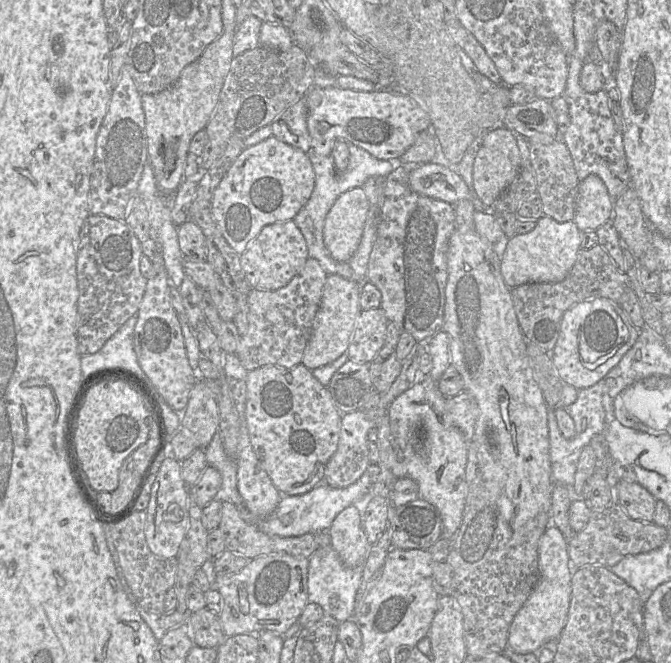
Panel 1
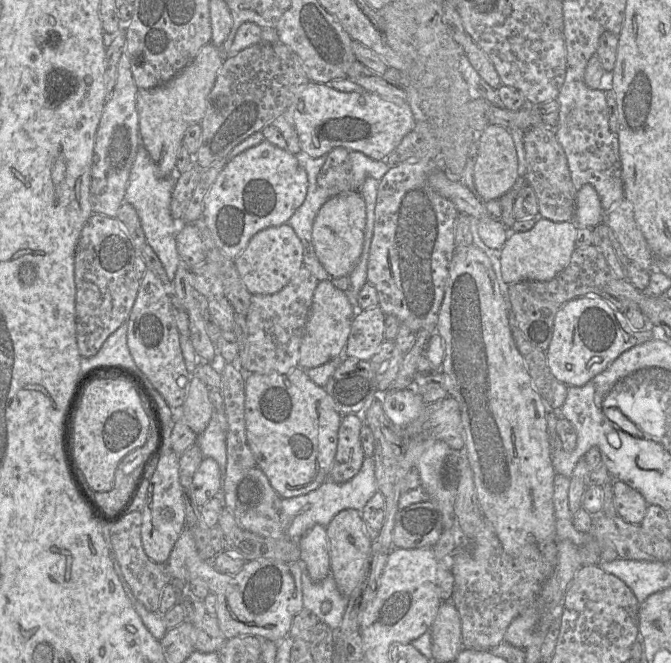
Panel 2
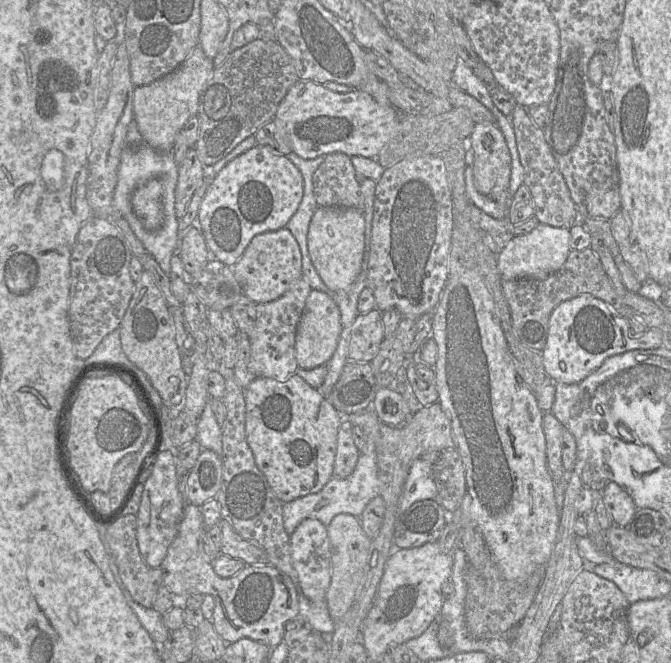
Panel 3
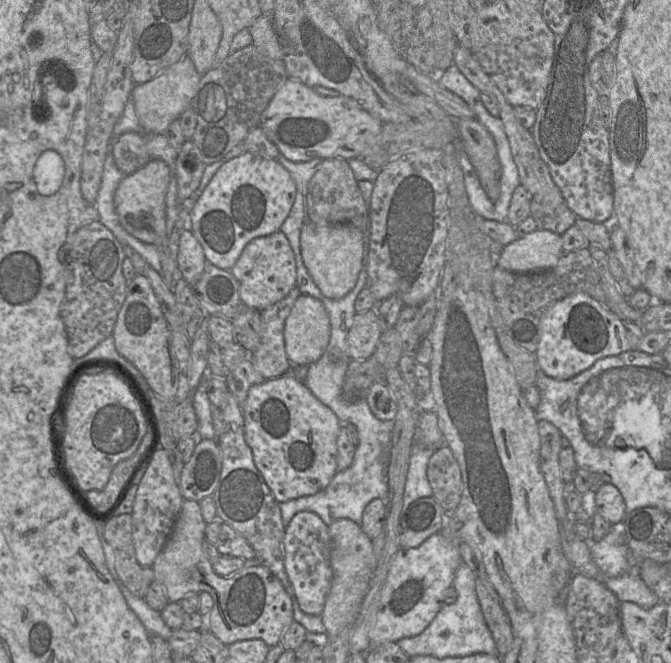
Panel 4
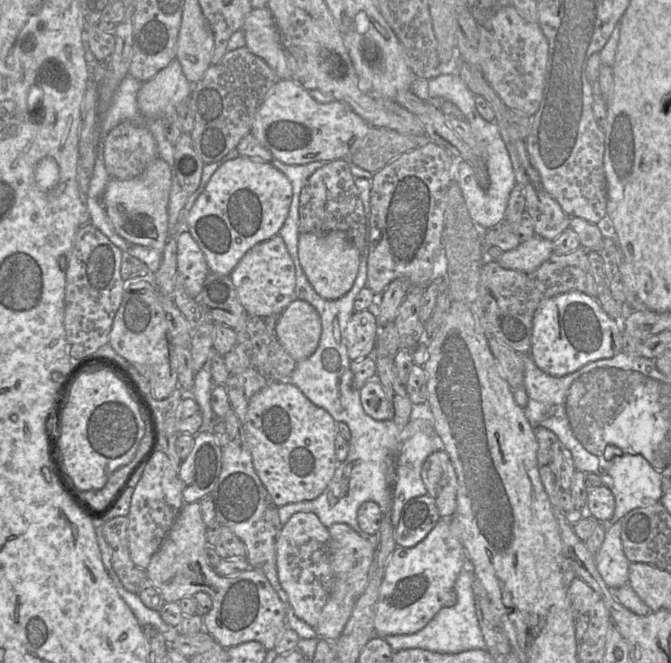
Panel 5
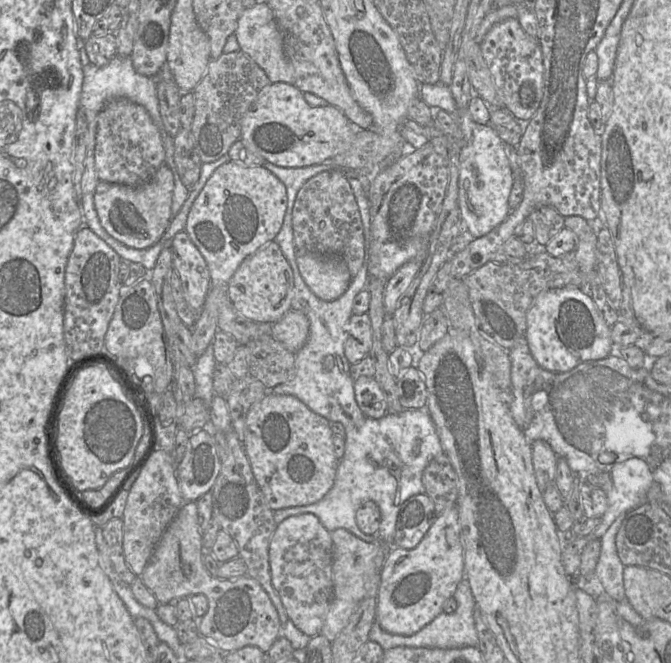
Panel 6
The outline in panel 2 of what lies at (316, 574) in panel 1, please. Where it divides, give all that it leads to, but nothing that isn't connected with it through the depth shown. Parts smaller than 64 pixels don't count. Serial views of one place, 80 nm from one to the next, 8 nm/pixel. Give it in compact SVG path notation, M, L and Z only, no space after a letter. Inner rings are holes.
M302 566L302 599L304 609L313 612L319 621L327 624L331 629L339 628L347 608L348 598L343 596L331 574L320 581L313 581L307 570ZM329 602L331 608L328 613L323 613L321 605Z

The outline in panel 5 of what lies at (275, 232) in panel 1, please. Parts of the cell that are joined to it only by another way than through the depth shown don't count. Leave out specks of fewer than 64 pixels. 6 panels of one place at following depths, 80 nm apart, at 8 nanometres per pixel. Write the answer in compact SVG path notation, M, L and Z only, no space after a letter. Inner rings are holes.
M277 234L253 246L230 274L239 302L249 316L280 315L295 297L295 266L284 240Z

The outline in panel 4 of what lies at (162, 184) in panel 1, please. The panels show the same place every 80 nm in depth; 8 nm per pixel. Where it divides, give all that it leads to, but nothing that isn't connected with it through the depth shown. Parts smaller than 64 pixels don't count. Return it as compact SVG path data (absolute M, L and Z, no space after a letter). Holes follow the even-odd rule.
M188 55L165 69L152 80L134 85L131 99L143 128L143 133L165 134L169 125L188 108L196 93L202 75L199 74Z

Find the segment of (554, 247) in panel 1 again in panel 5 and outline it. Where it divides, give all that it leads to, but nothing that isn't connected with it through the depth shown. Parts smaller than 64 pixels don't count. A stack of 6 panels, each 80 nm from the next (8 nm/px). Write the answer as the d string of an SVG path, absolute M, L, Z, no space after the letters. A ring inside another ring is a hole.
M534 235L515 249L503 252L497 263L505 269L532 272L552 253L553 241Z

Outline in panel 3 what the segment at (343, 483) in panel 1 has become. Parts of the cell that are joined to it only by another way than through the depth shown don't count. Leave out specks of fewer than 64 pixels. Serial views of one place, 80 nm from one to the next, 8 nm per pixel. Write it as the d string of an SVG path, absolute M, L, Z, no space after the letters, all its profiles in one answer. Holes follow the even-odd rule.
M343 421L338 430L333 474L339 478L346 478L353 472L360 455L353 440L352 428L350 421Z

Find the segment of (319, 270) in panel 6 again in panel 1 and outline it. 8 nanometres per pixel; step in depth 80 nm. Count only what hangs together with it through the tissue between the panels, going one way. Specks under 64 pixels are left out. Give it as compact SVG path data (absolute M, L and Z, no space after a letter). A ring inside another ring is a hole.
M362 187L342 193L329 210L323 239L335 261L346 262L357 250L368 210L369 202Z

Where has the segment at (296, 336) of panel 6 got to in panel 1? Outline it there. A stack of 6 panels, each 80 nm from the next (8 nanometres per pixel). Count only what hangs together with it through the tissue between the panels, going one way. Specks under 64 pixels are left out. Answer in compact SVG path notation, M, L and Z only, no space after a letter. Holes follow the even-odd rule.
M336 274L327 276L320 307L314 317L310 338L301 361L308 369L314 370L328 365L347 351L356 319L361 312L359 304L361 284Z

